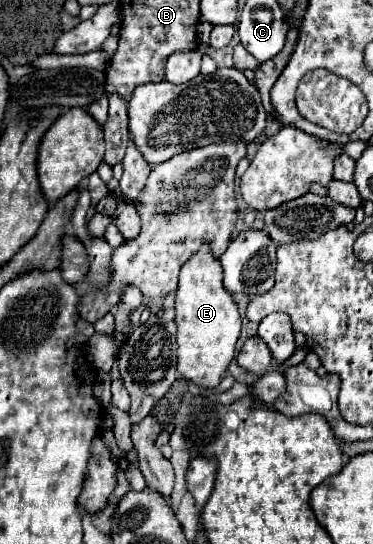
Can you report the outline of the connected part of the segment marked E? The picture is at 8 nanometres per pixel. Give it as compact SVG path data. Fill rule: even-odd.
M209 245L199 249L183 267L179 275L175 299L175 325L177 325L177 371L185 381L199 387L213 389L223 379L241 331L241 315L227 291L223 291L223 271L219 261L207 251Z

